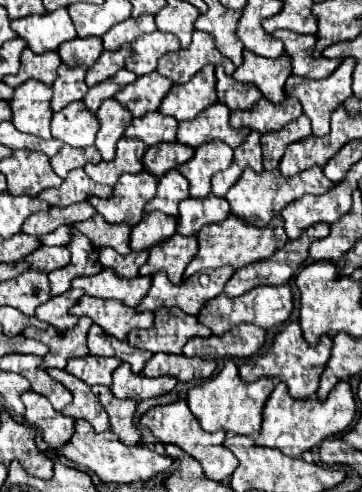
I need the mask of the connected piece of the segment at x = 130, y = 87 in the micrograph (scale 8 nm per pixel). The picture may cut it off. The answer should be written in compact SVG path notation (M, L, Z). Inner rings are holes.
M154 71L124 85L124 89L118 91L116 99L122 101L122 105L126 105L134 117L142 117L150 111L158 111L160 101L170 91L170 87L172 81Z

